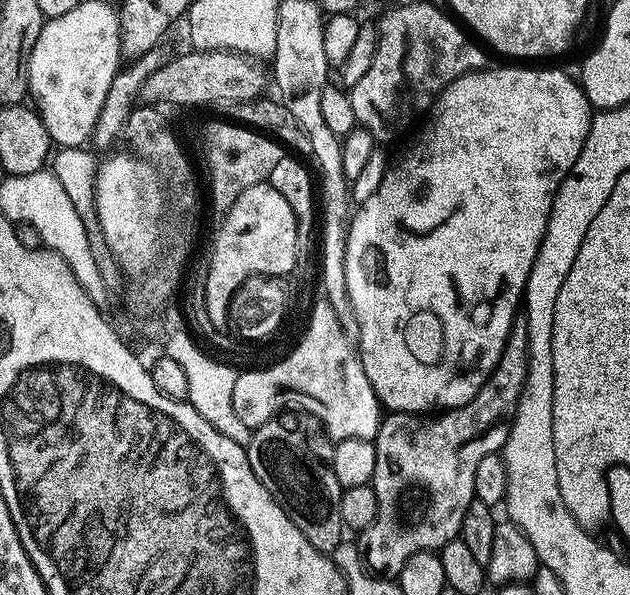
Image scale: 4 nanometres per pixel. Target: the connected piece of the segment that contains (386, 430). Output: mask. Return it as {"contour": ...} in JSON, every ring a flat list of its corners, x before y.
{"contour":[[518,314,513,318,503,354,487,382,475,394,471,402,461,408,450,408,440,414,414,414,411,412,389,412,381,421,375,443,375,474,371,481,377,499,375,522,367,526,356,537,357,554,362,564,378,578,396,578,403,570,403,562,416,552,431,552,449,540,458,539,463,526,463,514,475,498,475,469,487,454,504,449,517,407,521,401,521,391,525,389,527,366,529,365,529,335,527,318]]}

